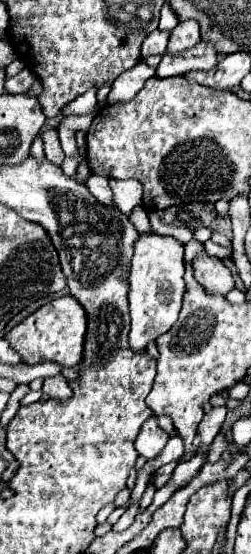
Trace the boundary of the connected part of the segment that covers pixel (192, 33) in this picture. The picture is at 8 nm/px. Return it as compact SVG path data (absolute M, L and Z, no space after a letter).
M196 20L178 22L178 26L170 32L168 52L180 52L180 50L192 48L198 40L200 40L200 28L198 28Z

